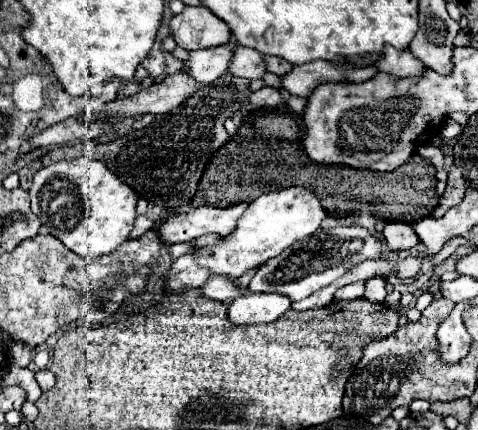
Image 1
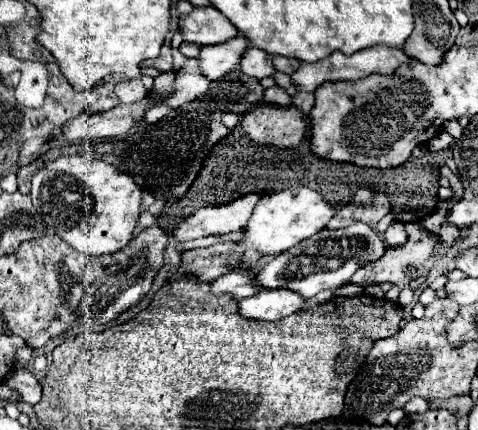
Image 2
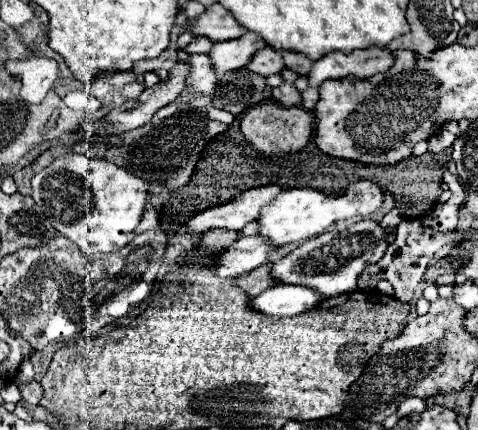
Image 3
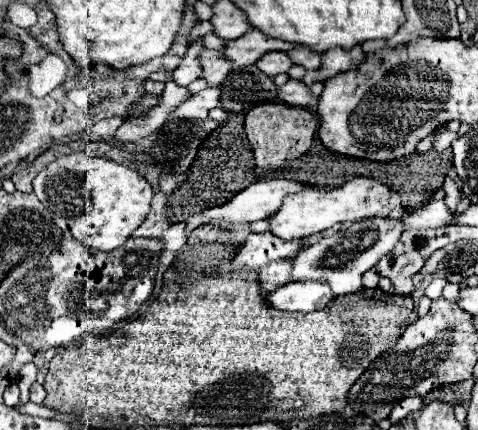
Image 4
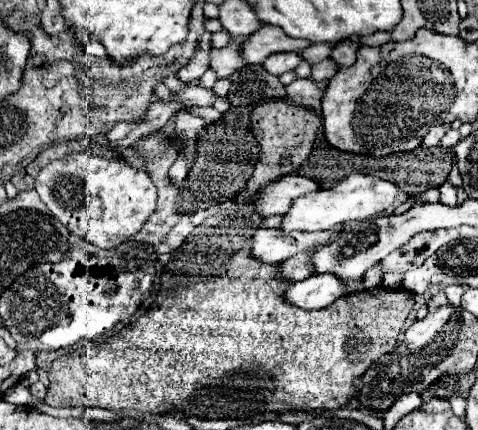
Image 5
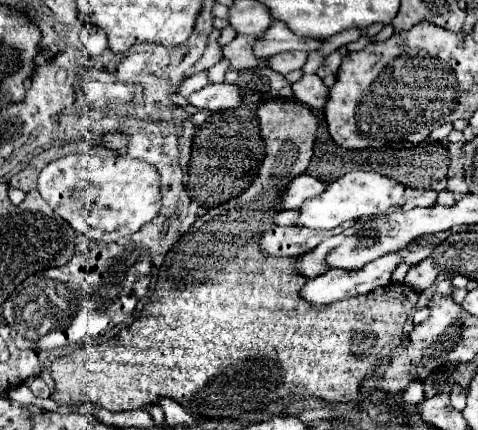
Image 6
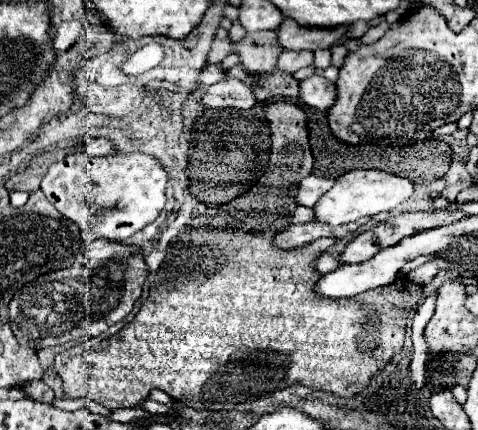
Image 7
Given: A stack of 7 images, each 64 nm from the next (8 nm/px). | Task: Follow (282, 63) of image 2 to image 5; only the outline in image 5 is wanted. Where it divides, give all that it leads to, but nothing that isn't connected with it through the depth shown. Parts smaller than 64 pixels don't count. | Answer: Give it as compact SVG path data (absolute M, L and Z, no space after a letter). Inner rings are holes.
M312 44L308 50L304 48L298 56L302 58L302 60L306 60L308 64L318 64L318 62L322 62L322 60L326 60L328 56L330 56L330 50L334 48L334 44Z

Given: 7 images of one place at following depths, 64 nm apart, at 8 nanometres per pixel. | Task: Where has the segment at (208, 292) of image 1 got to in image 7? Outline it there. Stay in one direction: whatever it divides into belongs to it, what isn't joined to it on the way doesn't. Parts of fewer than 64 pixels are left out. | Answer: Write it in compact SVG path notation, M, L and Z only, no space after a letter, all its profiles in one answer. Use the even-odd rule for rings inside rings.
M330 250L322 252L322 254L316 258L316 262L314 262L314 270L316 270L318 274L328 274L328 272L336 270L336 266L340 266L340 262L338 262L338 252L330 252Z

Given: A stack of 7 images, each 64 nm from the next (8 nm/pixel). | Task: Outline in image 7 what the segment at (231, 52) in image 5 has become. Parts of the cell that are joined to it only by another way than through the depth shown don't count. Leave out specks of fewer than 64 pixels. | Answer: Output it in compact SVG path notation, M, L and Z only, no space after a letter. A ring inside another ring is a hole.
M276 32L246 34L234 44L234 54L240 56L240 64L246 72L256 74L276 68L282 48L276 42Z

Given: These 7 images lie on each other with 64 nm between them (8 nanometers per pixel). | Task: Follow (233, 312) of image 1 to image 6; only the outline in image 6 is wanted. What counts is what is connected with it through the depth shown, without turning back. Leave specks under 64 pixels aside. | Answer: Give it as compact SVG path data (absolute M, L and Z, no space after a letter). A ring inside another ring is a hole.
M390 254L374 260L372 264L366 264L362 270L354 270L354 272L326 270L324 274L310 278L300 288L300 296L312 306L324 306L358 294L368 294L374 288L388 286L390 274L398 264L400 264L400 256Z

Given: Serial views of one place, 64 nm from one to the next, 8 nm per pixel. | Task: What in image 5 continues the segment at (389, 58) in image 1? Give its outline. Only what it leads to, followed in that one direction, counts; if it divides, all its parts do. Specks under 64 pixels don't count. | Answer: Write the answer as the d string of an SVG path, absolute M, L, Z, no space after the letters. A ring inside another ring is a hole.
M340 42L334 46L330 52L330 60L342 68L342 66L352 66L356 62L356 50L360 48L358 42Z

